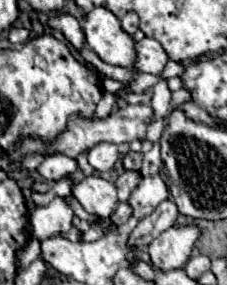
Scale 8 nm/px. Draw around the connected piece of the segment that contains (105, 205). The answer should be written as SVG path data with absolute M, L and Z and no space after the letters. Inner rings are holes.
M84 176L72 186L72 196L88 214L108 218L116 210L116 186L100 176Z

